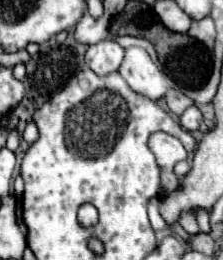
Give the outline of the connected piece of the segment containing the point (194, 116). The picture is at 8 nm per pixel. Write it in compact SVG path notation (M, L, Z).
M191 105L191 107L181 115L181 125L183 125L187 131L195 131L195 129L199 129L201 121L203 121L201 111L199 111L195 105Z

